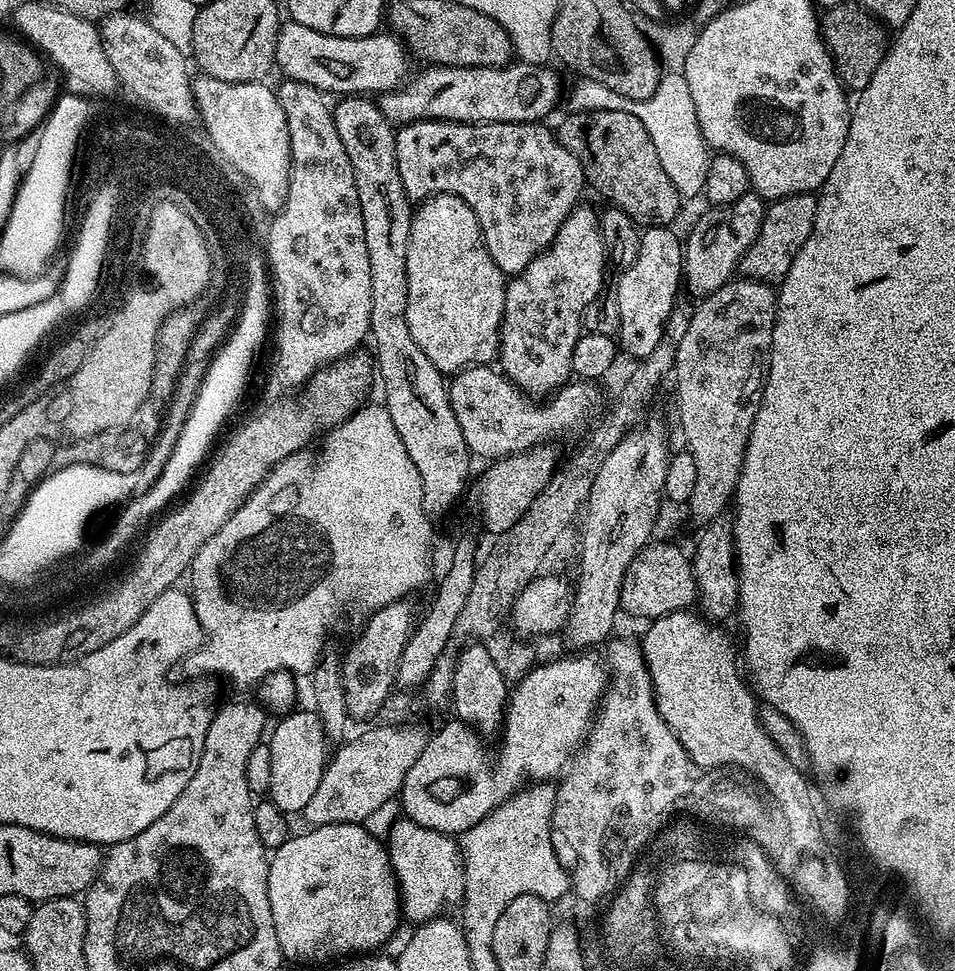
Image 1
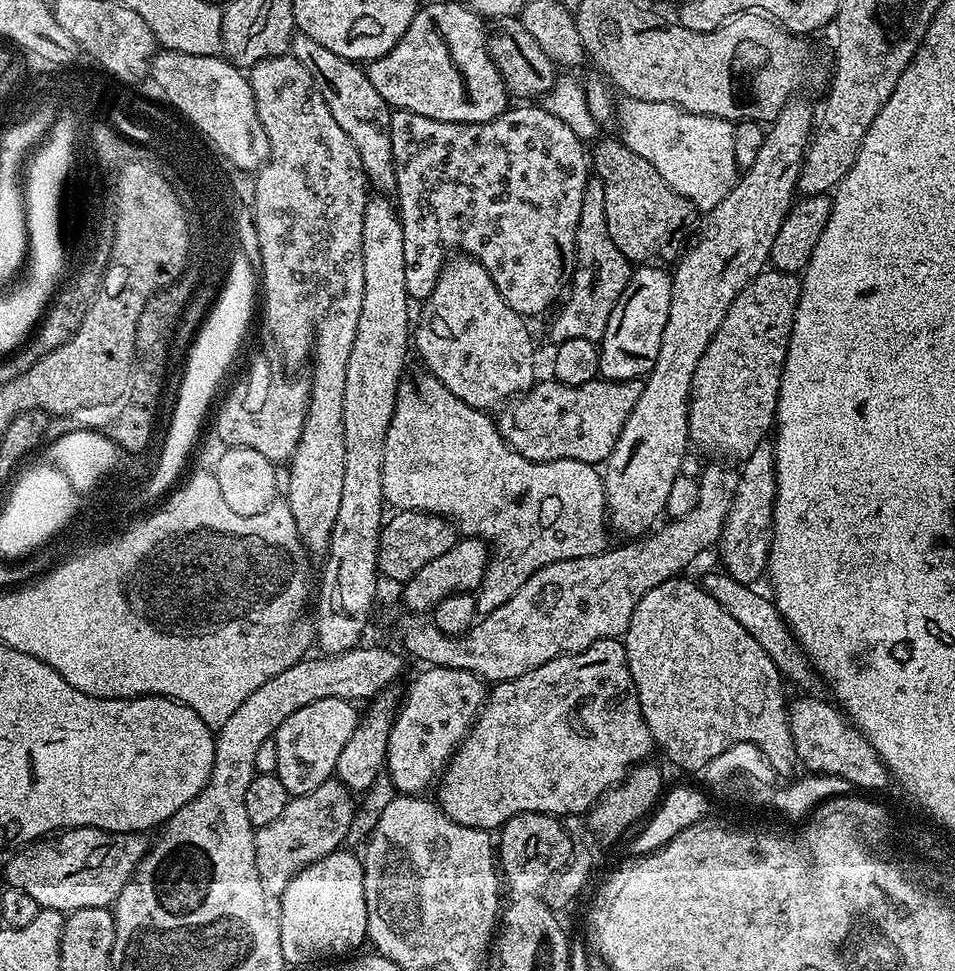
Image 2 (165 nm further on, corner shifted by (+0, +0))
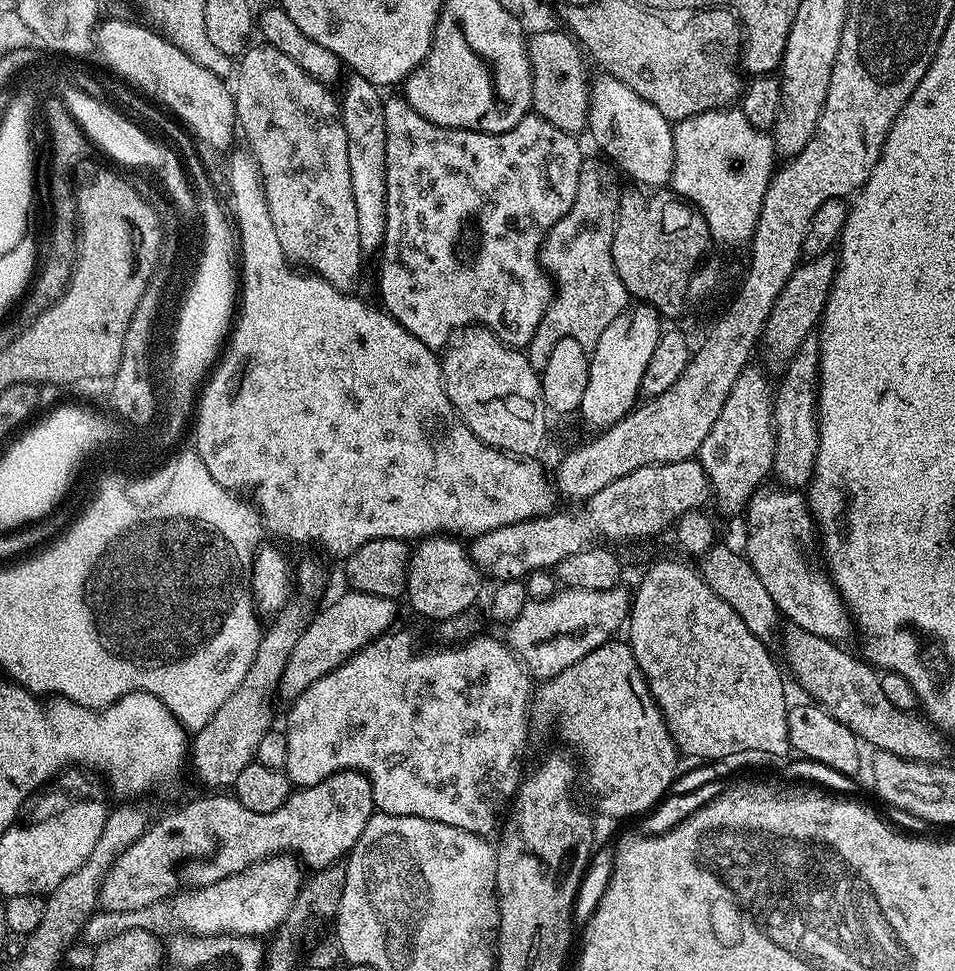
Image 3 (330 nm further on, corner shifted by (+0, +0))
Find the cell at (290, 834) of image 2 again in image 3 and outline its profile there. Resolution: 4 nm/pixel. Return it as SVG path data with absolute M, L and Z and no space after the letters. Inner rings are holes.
M295 855L268 856L238 874L230 874L205 888L181 890L166 897L165 900L159 900L150 906L142 906L142 910L97 910L85 920L82 940L89 946L95 946L118 934L124 934L126 930L146 930L153 934L168 932L167 934L180 933L190 936L264 938L275 933L284 923L287 912L298 898L302 883L300 871L302 865Z

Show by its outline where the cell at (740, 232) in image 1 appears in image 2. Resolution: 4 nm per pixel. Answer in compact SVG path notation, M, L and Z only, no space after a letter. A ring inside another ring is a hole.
M800 99L789 100L787 106L776 115L775 120L767 125L764 145L758 153L757 160L754 161L754 166L747 168L737 179L730 194L726 194L726 198L722 198L722 202L718 202L716 208L703 213L698 224L700 241L679 257L675 265L677 268L672 272L670 314L666 330L662 330L662 346L658 350L658 358L644 380L644 389L638 398L638 406L630 410L630 418L626 418L626 426L622 426L622 434L602 468L604 493L608 503L608 523L615 535L617 532L618 535L624 536L620 538L643 537L653 527L651 524L659 516L665 515L664 507L666 498L670 495L670 486L674 483L674 478L681 475L683 468L680 467L684 464L684 455L687 454L688 448L690 449L688 402L692 394L692 375L694 370L698 370L698 358L706 354L706 346L710 346L710 338L714 338L718 326L722 326L722 318L726 318L730 302L738 298L741 290L759 272L769 267L774 238L797 199L796 183L804 165L804 153L808 150L810 137L814 132L814 112L812 116L811 106Z

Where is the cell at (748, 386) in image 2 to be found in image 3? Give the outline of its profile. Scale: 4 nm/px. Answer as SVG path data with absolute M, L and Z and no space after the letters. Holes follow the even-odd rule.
M832 252L805 259L796 265L794 274L790 274L786 286L782 286L782 294L778 294L774 310L770 310L770 318L762 335L762 350L764 346L770 363L777 366L787 364L789 358L798 350L798 346L802 346L804 339L813 335L828 301L828 291L834 282L836 262L837 257Z

